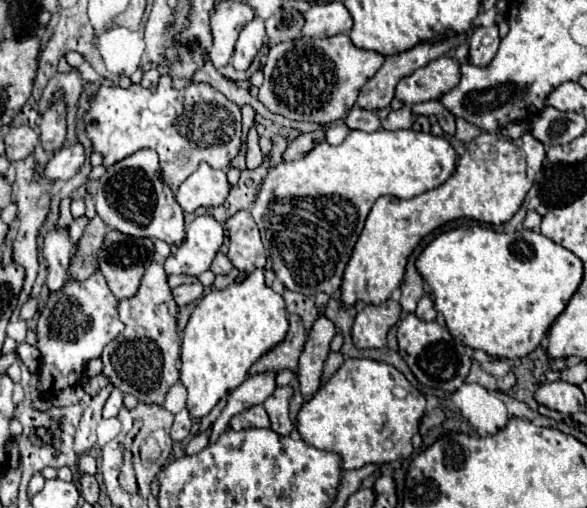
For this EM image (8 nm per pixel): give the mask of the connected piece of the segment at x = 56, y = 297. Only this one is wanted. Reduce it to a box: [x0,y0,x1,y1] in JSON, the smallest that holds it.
[36,272,124,398]

